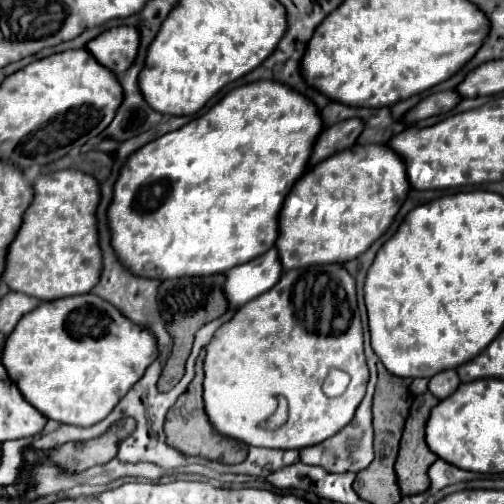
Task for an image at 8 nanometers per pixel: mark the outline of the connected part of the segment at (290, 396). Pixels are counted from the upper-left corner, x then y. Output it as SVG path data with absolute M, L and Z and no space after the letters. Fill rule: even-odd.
M322 264L284 272L272 290L250 300L232 316L232 320L216 330L206 348L204 374L206 416L212 428L222 436L240 440L248 446L272 450L300 450L334 436L354 418L354 412L366 394L368 382L354 278L344 270L342 264ZM332 366L348 372L352 378L348 390L338 398L328 398L322 392L322 380ZM278 396L288 400L288 420L276 430L262 428L262 424L276 410Z

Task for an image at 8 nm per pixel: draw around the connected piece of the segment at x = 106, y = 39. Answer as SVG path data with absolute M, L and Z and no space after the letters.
M118 26L102 32L86 44L86 50L110 72L124 74L138 52L138 30L132 26Z

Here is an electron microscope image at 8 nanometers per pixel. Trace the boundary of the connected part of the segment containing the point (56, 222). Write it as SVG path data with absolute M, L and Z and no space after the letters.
M80 170L40 174L32 182L34 198L22 214L22 226L9 247L2 282L38 300L86 294L100 278L100 248L96 232L98 182Z

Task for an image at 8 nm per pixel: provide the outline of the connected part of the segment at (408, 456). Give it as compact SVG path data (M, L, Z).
M424 392L424 394L416 396L414 402L412 402L410 416L406 420L404 436L402 436L402 442L400 442L400 454L398 454L398 460L396 460L396 476L398 476L398 486L400 486L402 496L412 496L412 494L418 494L418 492L428 488L428 474L426 472L438 456L424 442L424 426L426 426L426 420L430 416L430 410L436 404L438 404L438 398L434 398L430 392Z

